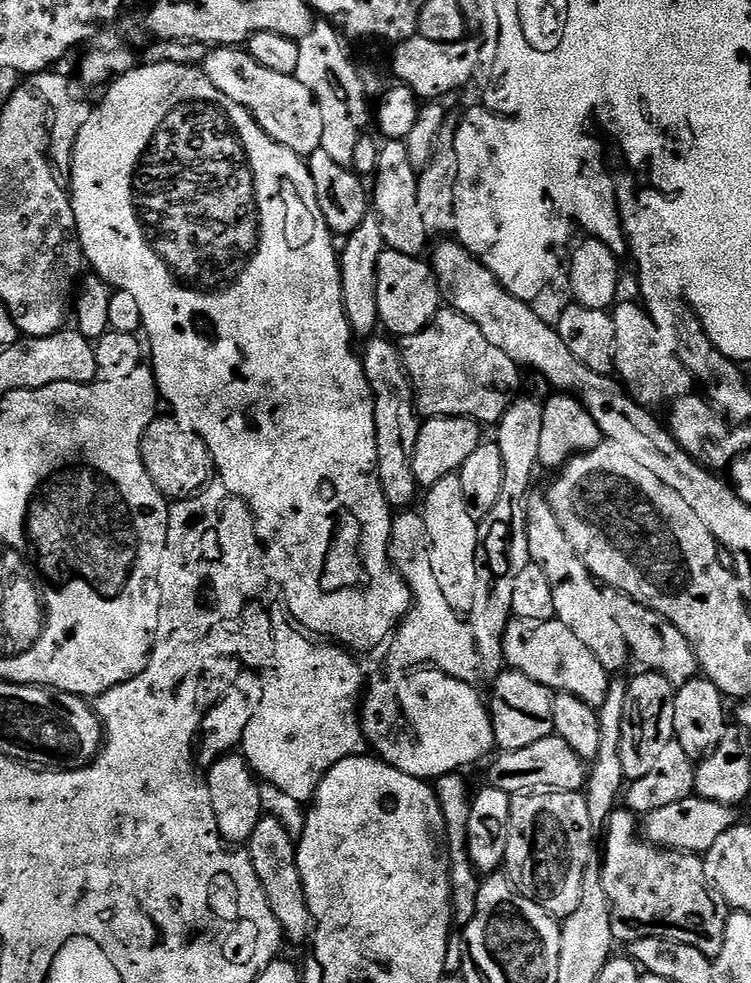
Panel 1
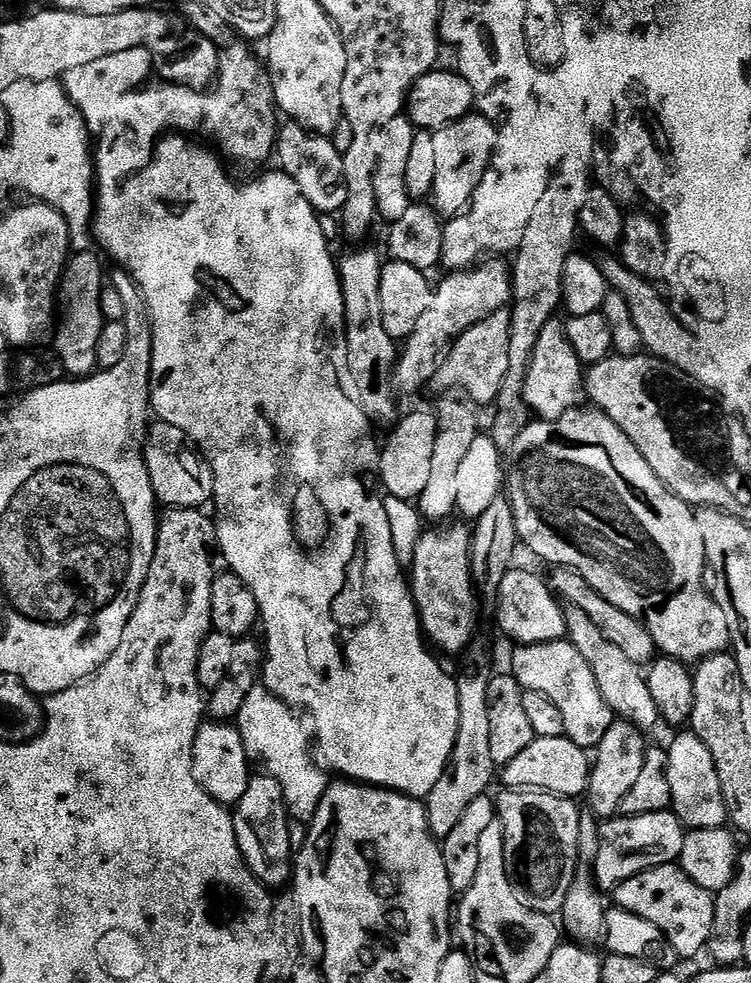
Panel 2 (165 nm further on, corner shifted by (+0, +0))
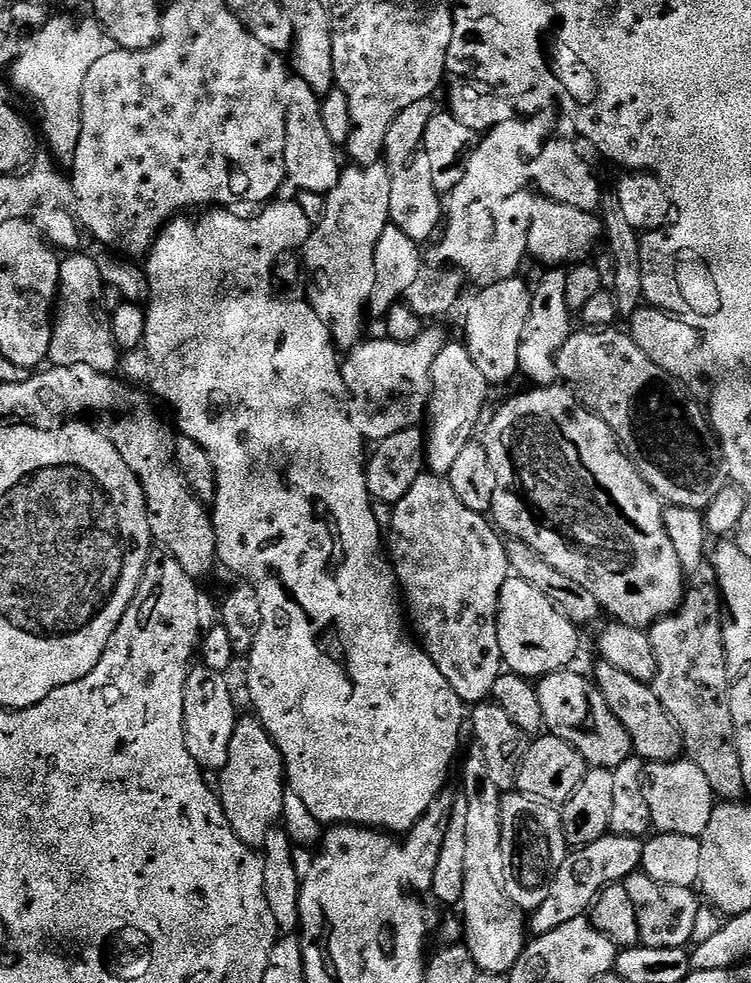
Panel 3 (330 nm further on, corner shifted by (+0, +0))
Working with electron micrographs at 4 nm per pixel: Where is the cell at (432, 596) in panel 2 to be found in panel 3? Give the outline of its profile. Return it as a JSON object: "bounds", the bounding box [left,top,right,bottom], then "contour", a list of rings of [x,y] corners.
{"bounds":[386,474,510,706],"contour":[[[422,474],[418,478],[418,482],[414,482],[414,486],[410,486],[410,490],[406,490],[406,498],[402,498],[397,504],[392,505],[392,521],[386,530],[386,552],[390,557],[392,568],[396,571],[396,580],[400,584],[402,600],[406,605],[406,616],[410,621],[411,631],[420,647],[434,662],[434,666],[438,666],[438,670],[442,670],[442,678],[446,678],[446,682],[450,682],[450,690],[454,690],[454,694],[458,694],[461,701],[470,706],[485,703],[491,697],[494,682],[498,682],[504,668],[502,650],[498,646],[496,615],[500,609],[502,586],[508,580],[510,569],[508,567],[508,550],[501,533],[493,527],[485,513],[470,510],[459,500],[458,494],[454,494],[454,486],[450,486],[448,479],[443,476]]]}

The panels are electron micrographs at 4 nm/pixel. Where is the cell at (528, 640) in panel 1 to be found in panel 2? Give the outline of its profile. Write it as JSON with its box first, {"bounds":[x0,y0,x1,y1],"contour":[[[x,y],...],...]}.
{"bounds":[510,638,614,749],"contour":[[[567,638],[545,644],[522,644],[513,649],[510,675],[525,692],[546,694],[546,698],[558,706],[558,714],[562,714],[564,723],[564,735],[569,740],[574,741],[579,748],[596,749],[602,738],[606,738],[606,730],[610,730],[614,717],[610,706],[606,706],[606,698],[602,698],[602,690],[598,690],[590,662],[578,654]]]}

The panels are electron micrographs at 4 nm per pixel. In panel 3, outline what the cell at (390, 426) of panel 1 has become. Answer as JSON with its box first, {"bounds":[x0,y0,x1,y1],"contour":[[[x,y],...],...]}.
{"bounds":[310,162,393,350],"contour":[[[381,162],[365,168],[348,166],[340,173],[338,186],[326,197],[325,214],[310,237],[316,284],[320,287],[318,311],[333,341],[341,349],[351,350],[365,339],[364,308],[369,307],[374,282],[374,250],[382,230],[390,226],[390,186],[393,173]]]}

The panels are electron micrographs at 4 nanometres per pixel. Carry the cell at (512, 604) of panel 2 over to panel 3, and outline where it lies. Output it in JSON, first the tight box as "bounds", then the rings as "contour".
{"bounds":[496,575,580,678],"contour":[[[509,575],[502,586],[496,621],[504,668],[518,676],[539,678],[565,671],[580,648],[577,625],[571,624],[530,582],[522,582],[517,576]]]}

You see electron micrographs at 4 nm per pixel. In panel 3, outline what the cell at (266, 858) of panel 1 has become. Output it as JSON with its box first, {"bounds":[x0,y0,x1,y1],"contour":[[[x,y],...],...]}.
{"bounds":[218,715,286,849],"contour":[[[241,715],[236,721],[234,738],[230,738],[230,754],[226,766],[219,769],[218,795],[224,808],[224,817],[247,848],[263,849],[270,830],[281,823],[284,814],[286,773],[284,755],[270,738],[264,723],[255,715]]]}

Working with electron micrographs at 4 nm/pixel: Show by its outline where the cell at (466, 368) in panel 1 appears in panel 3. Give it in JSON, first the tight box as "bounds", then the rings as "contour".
{"bounds":[462,275,532,385],"contour":[[[519,275],[498,282],[489,288],[480,288],[464,316],[462,342],[470,350],[470,358],[482,370],[489,385],[504,384],[520,372],[518,350],[522,346],[522,330],[532,305],[532,288]]]}

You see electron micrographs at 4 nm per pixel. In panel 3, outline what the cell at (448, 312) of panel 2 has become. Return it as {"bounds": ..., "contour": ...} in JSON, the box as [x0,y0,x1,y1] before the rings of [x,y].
{"bounds":[343,326,445,441],"contour":[[[428,326],[418,338],[405,344],[387,338],[365,339],[345,355],[348,357],[343,357],[345,389],[356,396],[364,396],[362,436],[365,441],[385,440],[390,434],[417,427],[425,419],[428,395],[432,393],[434,358],[442,354],[445,343],[443,330]]]}

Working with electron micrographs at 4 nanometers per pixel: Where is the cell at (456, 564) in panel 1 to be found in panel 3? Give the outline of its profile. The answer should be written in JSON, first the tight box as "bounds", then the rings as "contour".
{"bounds":[426,342,490,477],"contour":[[[463,342],[445,343],[442,354],[434,358],[432,367],[432,393],[428,395],[426,413],[426,468],[433,476],[447,477],[450,466],[467,444],[473,443],[476,423],[480,420],[480,407],[488,400],[490,385],[478,370],[470,350]]]}

